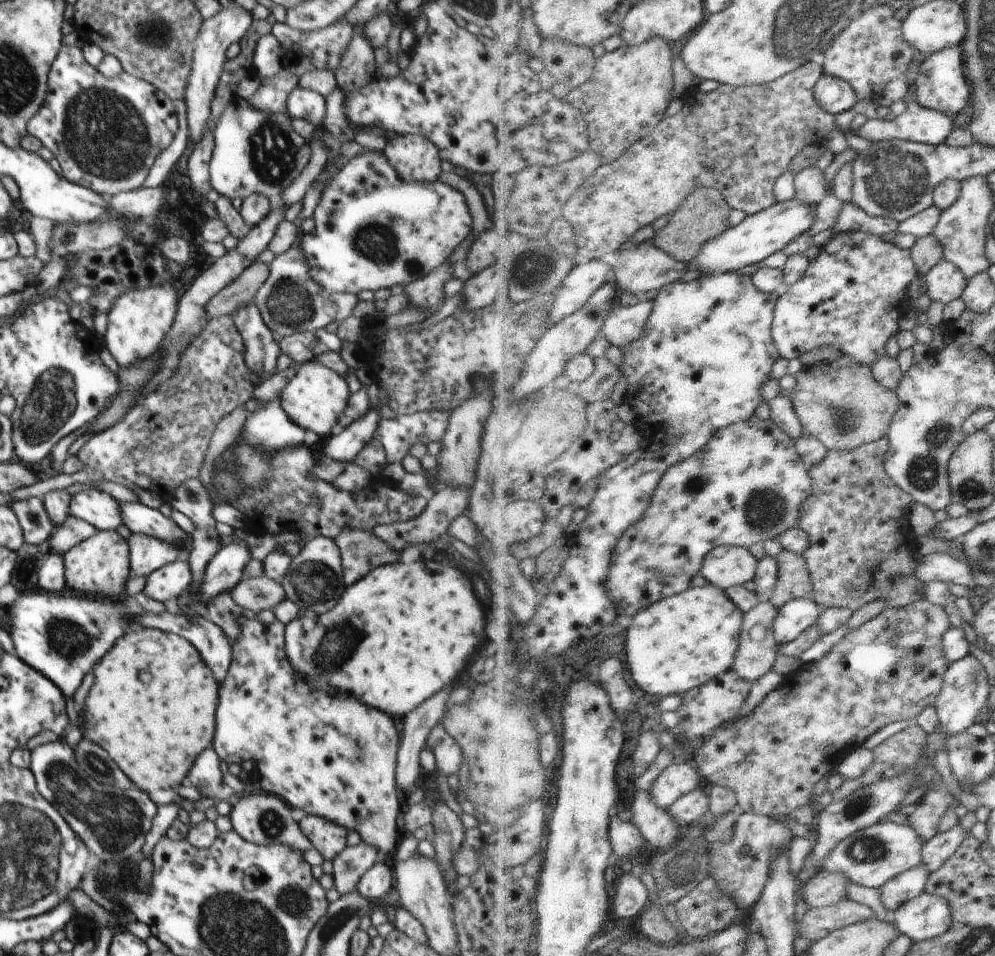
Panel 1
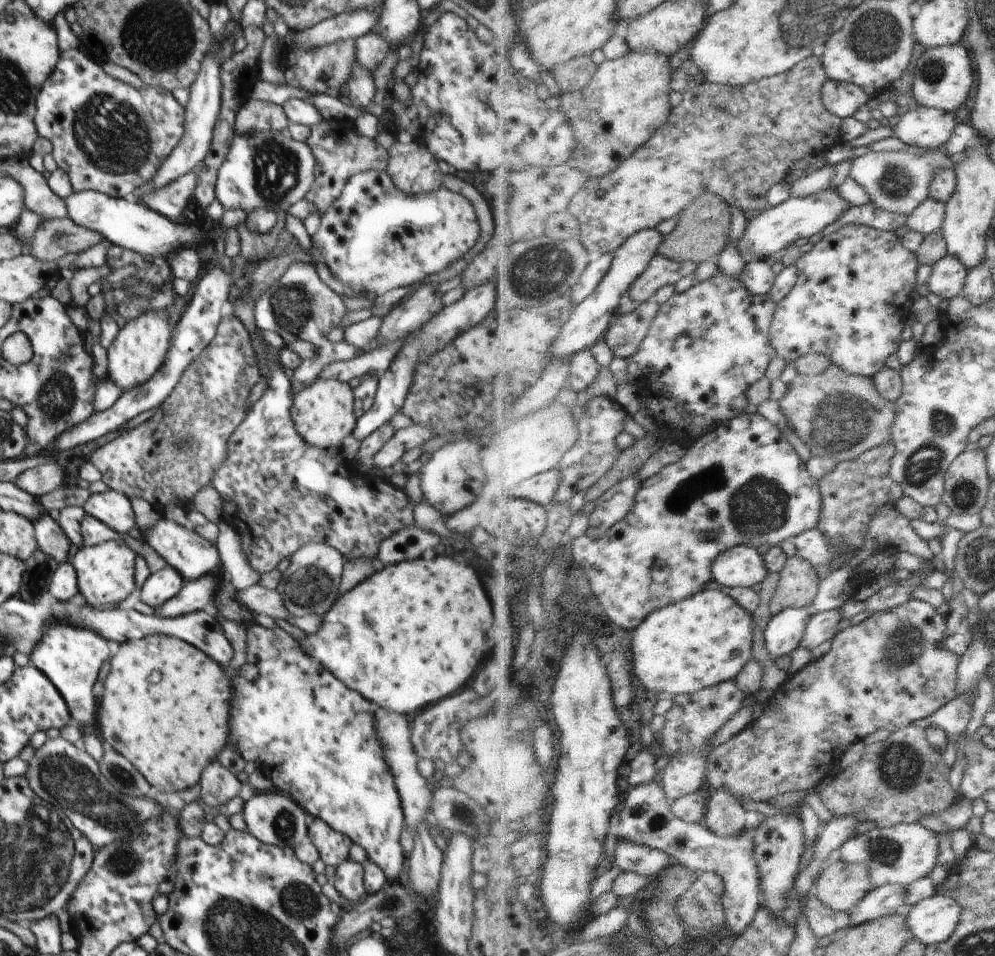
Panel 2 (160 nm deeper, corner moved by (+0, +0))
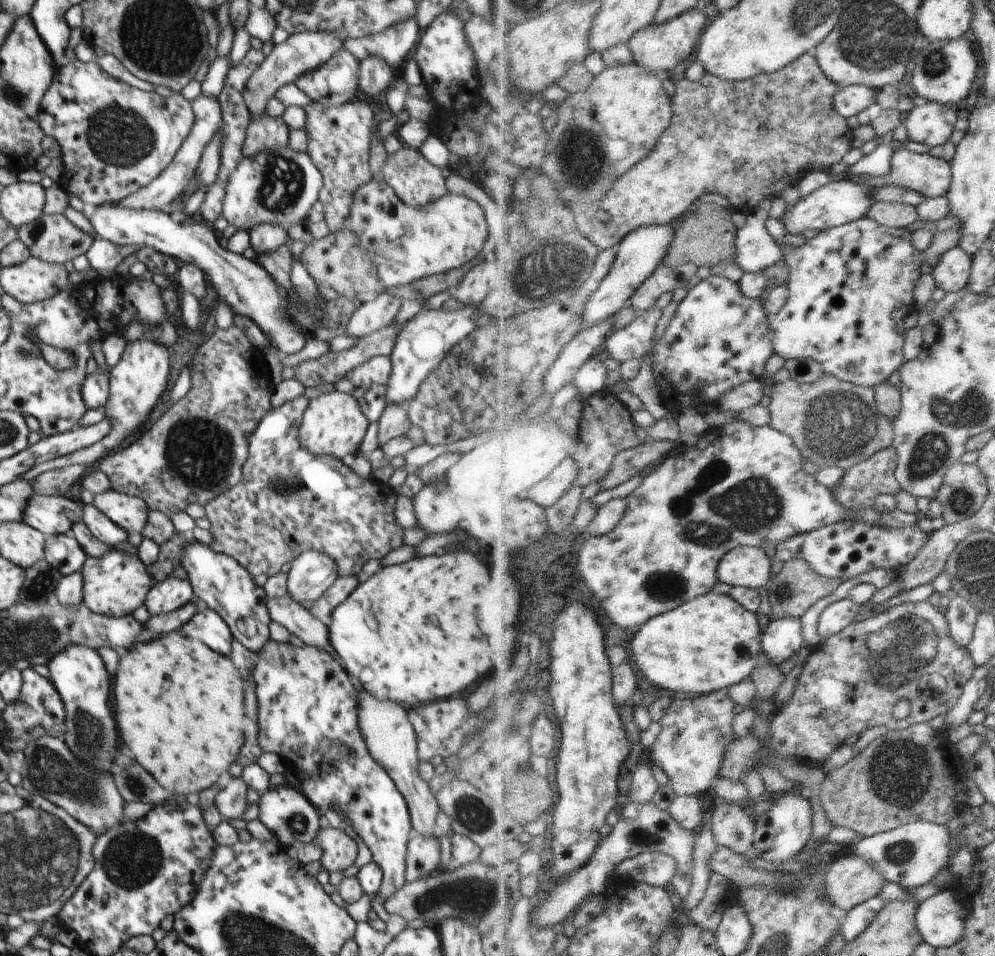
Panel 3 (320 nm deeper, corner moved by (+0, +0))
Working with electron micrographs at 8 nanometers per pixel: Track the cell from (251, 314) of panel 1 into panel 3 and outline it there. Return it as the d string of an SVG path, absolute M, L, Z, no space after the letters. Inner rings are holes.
M304 395L286 402L284 405L270 409L260 420L256 430L249 436L249 457L244 463L240 482L233 486L228 492L217 496L214 500L205 504L204 508L207 518L210 521L210 534L212 542L209 547L217 553L232 557L240 563L252 576L267 574L269 577L280 573L280 568L288 562L298 558L303 552L318 551L331 556L337 564L340 577L358 577L362 566L369 560L382 560L391 550L400 548L403 545L403 528L396 522L394 504L388 500L388 496L380 490L378 482L370 482L370 479L358 476L350 467L344 465L340 459L329 457L328 455L315 455L301 447L299 441L299 428L303 419L304 411L308 408L309 400Z

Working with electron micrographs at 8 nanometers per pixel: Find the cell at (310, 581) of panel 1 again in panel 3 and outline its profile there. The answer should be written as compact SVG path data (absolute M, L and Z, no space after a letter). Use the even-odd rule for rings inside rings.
M318 551L303 552L291 563L291 570L289 574L286 574L288 596L299 603L304 602L304 600L317 601L339 576L335 560L331 556Z

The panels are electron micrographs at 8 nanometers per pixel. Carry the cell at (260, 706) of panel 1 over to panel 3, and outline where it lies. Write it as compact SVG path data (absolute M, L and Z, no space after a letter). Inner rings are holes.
M270 640L263 646L263 650L258 654L259 659L256 663L254 676L256 681L255 691L259 706L259 743L263 752L274 752L274 754L277 754L281 758L288 769L294 770L294 772L297 772L297 770L302 770L302 772L304 772L304 778L301 783L302 788L300 791L306 795L306 798L308 798L308 800L319 810L320 814L328 811L331 808L331 804L336 804L336 806L339 806L346 816L348 816L354 830L360 835L360 838L364 840L366 846L370 849L373 861L382 869L383 881L377 896L382 902L387 901L391 896L394 896L394 893L397 890L400 890L400 888L406 884L404 879L404 872L406 870L406 846L408 846L408 840L410 840L410 837L414 834L414 830L404 796L402 796L402 793L398 790L396 783L388 776L388 773L374 760L374 758L372 758L366 741L363 739L360 729L358 728L357 691L350 683L350 680L348 680L348 674L340 663L340 660L330 656L325 650L308 645L304 648L299 648L290 642L282 644Z

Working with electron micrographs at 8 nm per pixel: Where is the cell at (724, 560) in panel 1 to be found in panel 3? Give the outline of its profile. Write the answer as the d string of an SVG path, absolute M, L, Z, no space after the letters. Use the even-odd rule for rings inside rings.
M738 547L719 566L720 580L734 588L766 588L772 582L773 559L762 547Z

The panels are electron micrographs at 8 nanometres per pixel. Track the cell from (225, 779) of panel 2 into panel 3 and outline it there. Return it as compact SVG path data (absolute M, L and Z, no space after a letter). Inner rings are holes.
M228 776L223 778L221 784L221 791L215 798L216 808L220 811L220 814L224 819L241 818L241 815L246 812L246 808L248 808L249 804L249 802L246 800L246 790L248 790L247 784L240 777L232 779Z

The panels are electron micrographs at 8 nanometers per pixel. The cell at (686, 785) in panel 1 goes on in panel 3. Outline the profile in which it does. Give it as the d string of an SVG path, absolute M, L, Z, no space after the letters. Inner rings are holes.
M725 688L711 695L690 699L673 699L665 716L660 720L664 725L663 731L653 746L654 764L662 767L671 778L673 790L676 796L694 796L708 792L716 785L716 780L723 774L723 766L727 760L727 752L731 746L739 739L734 732L734 708L736 701L730 696L731 689Z

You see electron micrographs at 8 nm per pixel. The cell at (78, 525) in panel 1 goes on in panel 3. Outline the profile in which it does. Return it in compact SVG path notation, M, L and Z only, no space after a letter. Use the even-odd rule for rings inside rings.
M82 505L82 507L83 523L98 540L114 548L127 541L129 534L121 526L112 522L101 510L94 505Z

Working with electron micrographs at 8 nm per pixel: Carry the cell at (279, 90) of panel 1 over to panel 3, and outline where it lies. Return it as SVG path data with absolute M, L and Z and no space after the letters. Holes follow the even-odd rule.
M264 114L259 119L252 119L243 144L243 155L255 157L259 152L288 146L289 129L282 117Z

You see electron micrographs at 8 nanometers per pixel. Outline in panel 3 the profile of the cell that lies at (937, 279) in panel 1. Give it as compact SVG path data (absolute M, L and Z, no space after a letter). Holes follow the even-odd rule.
M956 245L942 255L940 264L932 272L936 286L946 294L962 291L970 282L972 266L974 266L974 257L960 245Z

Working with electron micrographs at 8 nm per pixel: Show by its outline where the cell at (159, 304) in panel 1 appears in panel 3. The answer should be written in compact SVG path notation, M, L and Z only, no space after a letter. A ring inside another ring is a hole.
M140 339L132 344L126 344L121 360L116 363L113 369L109 370L109 397L105 404L105 418L111 424L109 433L99 443L32 467L20 479L30 481L46 471L70 465L86 465L89 467L94 462L100 462L104 456L120 450L122 448L120 444L148 420L152 409L156 406L158 400L164 396L170 372L168 355L168 349L154 341Z

